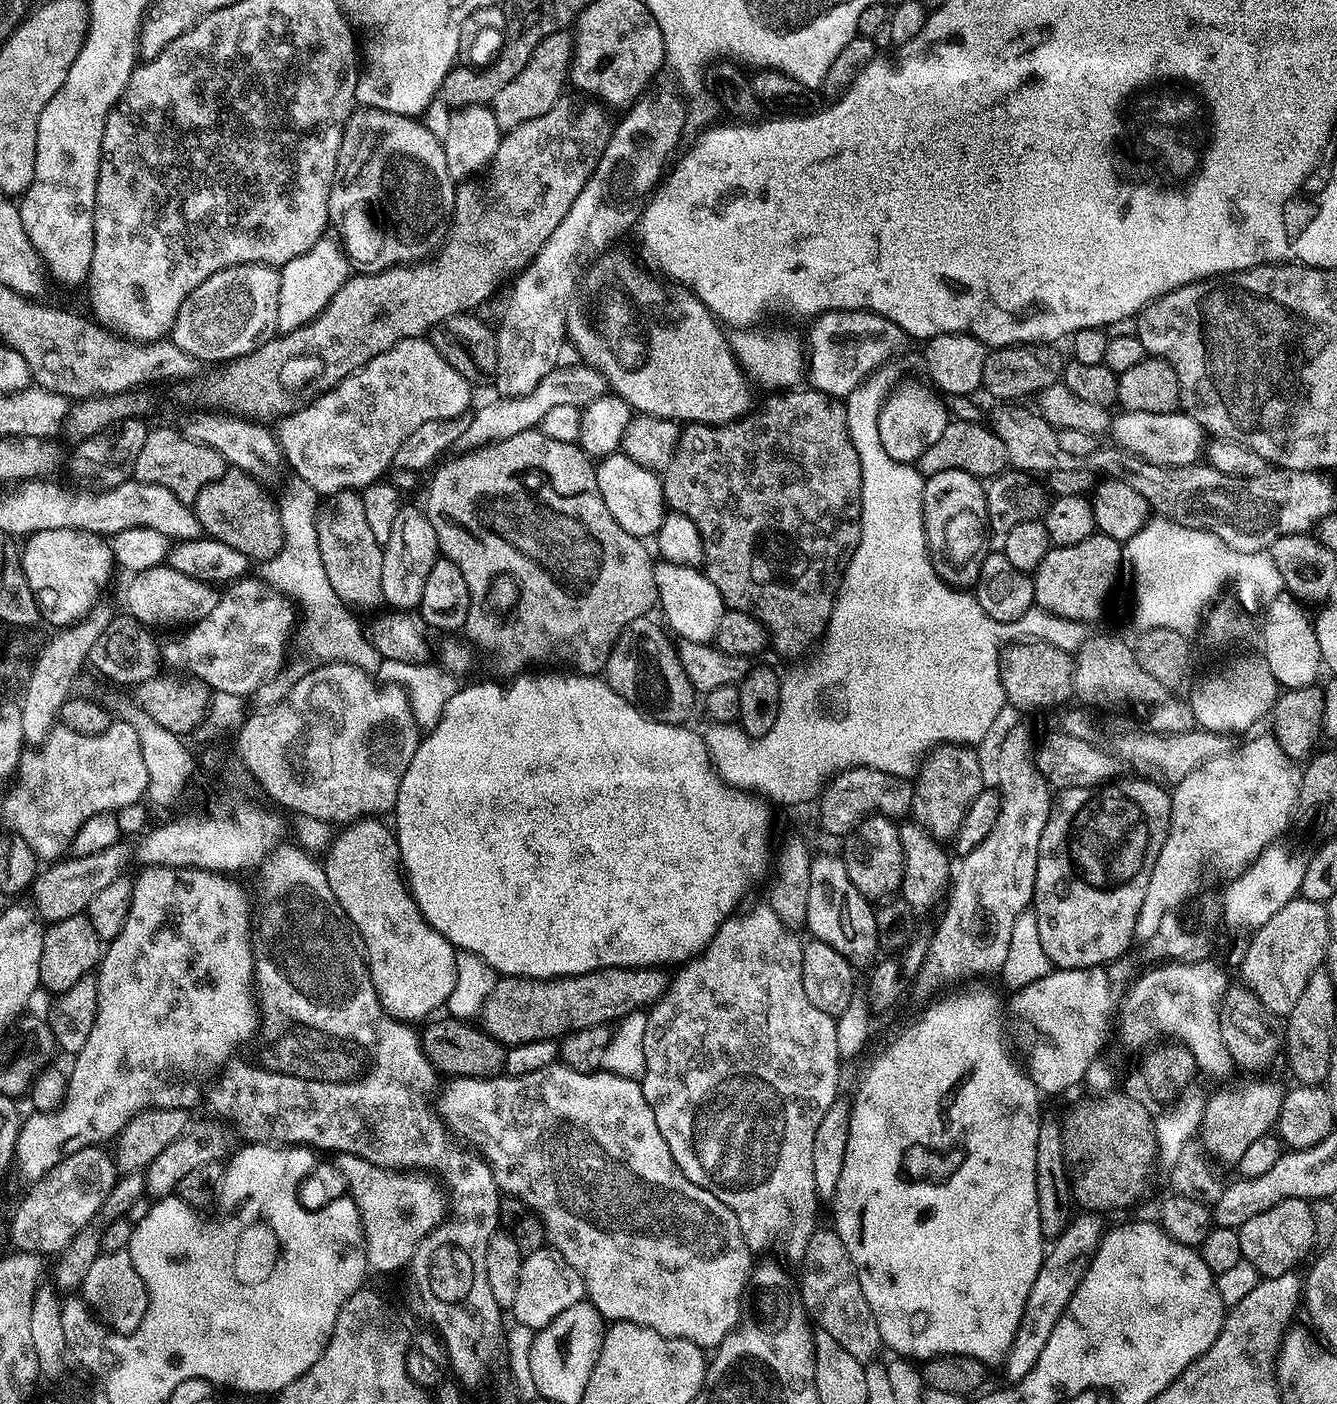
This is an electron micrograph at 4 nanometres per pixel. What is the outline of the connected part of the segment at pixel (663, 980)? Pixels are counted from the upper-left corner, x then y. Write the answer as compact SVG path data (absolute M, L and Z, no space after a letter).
M663 967L600 968L581 976L559 980L522 980L517 976L497 979L481 1012L482 1027L499 1044L511 1046L535 1040L559 1041L570 1032L595 1024L619 1022L625 1016L651 1009L668 993L670 976Z

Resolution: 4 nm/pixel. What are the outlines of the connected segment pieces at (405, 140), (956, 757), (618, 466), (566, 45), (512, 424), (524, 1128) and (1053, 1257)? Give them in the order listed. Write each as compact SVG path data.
M390 114L369 116L365 127L381 134L379 148L372 161L366 162L358 178L347 189L337 189L330 206L348 208L345 217L345 235L348 241L342 244L349 265L357 273L381 272L397 264L419 262L435 253L447 237L452 212L456 209L457 181L452 180L446 168L444 141L428 129L426 123L411 116Z
M939 744L920 761L912 784L910 816L935 840L951 841L962 826L962 818L966 818L966 810L974 806L974 798L986 791L984 768L976 751L975 747L966 744Z
M613 454L605 456L595 465L596 477L598 478L598 490L602 490L602 502L606 502L606 510L614 514L614 522L626 530L626 534L641 538L655 537L656 531L662 526L666 505L664 503L664 485L661 477L655 472L638 466L629 456Z
M568 30L555 32L545 40L548 44L541 42L544 48L537 46L540 56L532 56L522 74L518 74L518 78L514 78L514 82L510 82L510 86L506 86L506 90L500 94L500 116L508 116L508 120L512 120L517 127L522 121L538 118L554 107L560 97L565 95L564 83L567 85L570 80L574 57L573 33Z
M581 362L568 367L557 367L528 396L517 398L496 398L493 404L484 404L471 413L466 434L462 434L460 444L471 450L477 446L493 444L495 440L514 438L514 434L522 434L526 430L543 425L546 414L558 406L574 406L583 409L605 395L606 379L597 368L590 368Z
M557 1062L542 1070L534 1070L534 1074L501 1074L492 1076L489 1080L457 1076L447 1083L448 1089L445 1092L443 1089L438 1096L441 1119L457 1137L470 1140L468 1142L492 1165L492 1173L501 1193L516 1196L540 1215L547 1243L556 1248L558 1254L562 1254L566 1262L574 1266L574 1270L578 1270L584 1280L587 1303L593 1304L605 1321L634 1322L638 1326L653 1328L663 1336L689 1340L705 1350L719 1348L720 1343L735 1331L742 1319L740 1299L743 1298L748 1284L750 1288L750 1277L754 1272L754 1254L746 1246L746 1238L742 1238L742 1226L738 1226L734 1210L718 1202L718 1198L714 1198L710 1190L694 1186L694 1182L690 1182L674 1162L670 1146L666 1146L666 1138L662 1138L662 1130L658 1130L658 1122L654 1122L654 1110L650 1110L650 1102L646 1102L644 1086L640 1080L622 1078L607 1070L579 1072L563 1062Z
M1080 1215L1073 1219L1068 1229L1051 1245L1045 1255L1044 1263L1038 1270L1037 1277L1034 1278L1033 1289L1026 1298L1026 1308L1023 1310L1018 1330L1015 1331L1011 1348L1002 1361L1004 1376L1008 1379L1006 1381L1009 1385L1026 1378L1026 1374L1034 1370L1034 1362L1038 1362L1051 1331L1057 1326L1058 1318L1065 1312L1074 1290L1078 1290L1078 1282L1082 1282L1086 1274L1088 1259L1094 1255L1097 1246L1100 1245L1100 1239L1104 1236L1106 1224L1100 1221L1103 1219L1099 1215Z

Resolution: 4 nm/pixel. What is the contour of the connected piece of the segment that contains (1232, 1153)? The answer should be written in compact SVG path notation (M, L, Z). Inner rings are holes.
M1244 1079L1248 1080L1240 1080L1229 1088L1218 1089L1204 1102L1204 1117L1200 1123L1202 1143L1221 1165L1239 1165L1243 1152L1255 1140L1269 1135L1275 1129L1276 1119L1282 1110L1285 1085L1280 1085L1276 1080Z

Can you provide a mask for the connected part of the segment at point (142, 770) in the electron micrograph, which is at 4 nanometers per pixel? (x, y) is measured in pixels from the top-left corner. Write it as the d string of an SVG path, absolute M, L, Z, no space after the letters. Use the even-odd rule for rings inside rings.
M114 722L97 736L79 736L57 726L44 745L21 755L14 783L7 789L8 797L4 800L4 820L9 824L5 825L23 838L41 861L55 862L71 849L78 830L82 830L87 820L103 812L115 813L122 806L139 804L145 799L147 791L146 761L142 758L135 723Z

